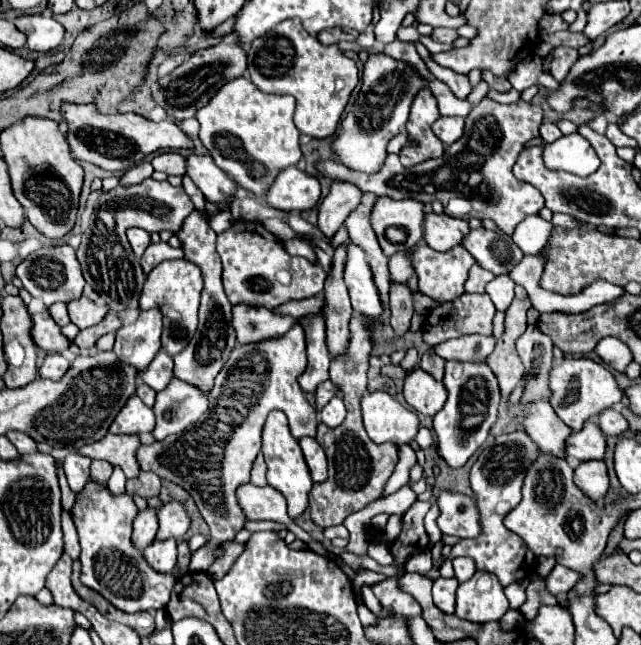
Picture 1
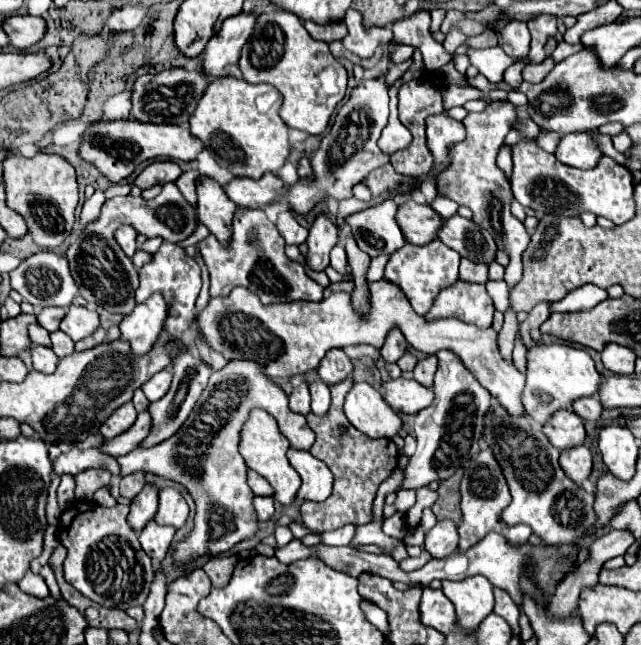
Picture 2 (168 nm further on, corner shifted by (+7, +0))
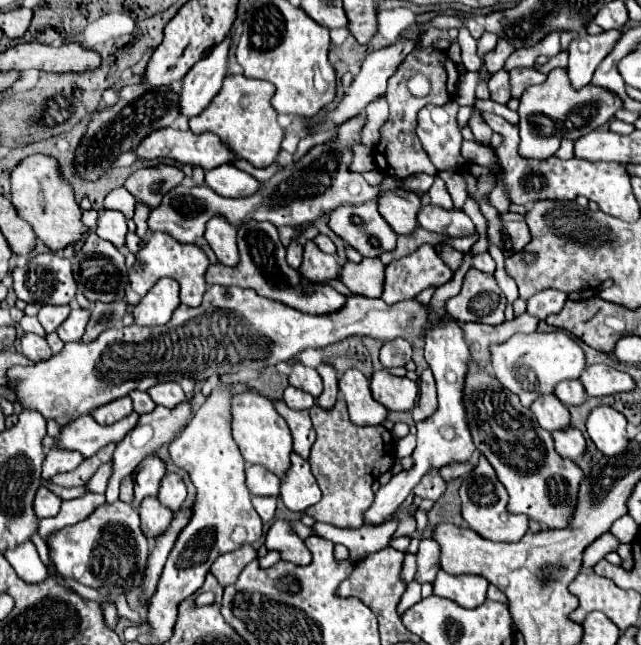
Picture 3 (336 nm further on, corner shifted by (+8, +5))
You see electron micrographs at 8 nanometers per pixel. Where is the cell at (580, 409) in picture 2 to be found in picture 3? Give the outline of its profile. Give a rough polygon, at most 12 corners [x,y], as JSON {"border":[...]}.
{"border":[[561,381],[555,395],[563,405],[581,405],[587,397],[579,381]]}

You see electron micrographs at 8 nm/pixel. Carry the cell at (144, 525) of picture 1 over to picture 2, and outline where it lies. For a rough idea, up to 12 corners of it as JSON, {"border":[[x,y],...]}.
{"border":[[154,486],[132,500],[128,524],[140,532],[158,510]]}

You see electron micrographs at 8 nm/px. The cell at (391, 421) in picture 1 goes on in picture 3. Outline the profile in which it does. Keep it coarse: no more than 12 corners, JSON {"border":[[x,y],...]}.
{"border":[[359,369],[339,375],[339,393],[355,425],[381,425],[387,409]]}

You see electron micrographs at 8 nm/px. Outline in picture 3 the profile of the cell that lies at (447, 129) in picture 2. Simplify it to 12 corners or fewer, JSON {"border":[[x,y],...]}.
{"border":[[457,101],[423,107],[417,137],[437,171],[461,169]]}

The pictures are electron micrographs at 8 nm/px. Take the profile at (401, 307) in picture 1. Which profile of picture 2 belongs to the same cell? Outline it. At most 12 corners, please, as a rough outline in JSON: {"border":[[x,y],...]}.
{"border":[[396,326],[380,348],[384,362],[396,362],[404,354],[406,340]]}

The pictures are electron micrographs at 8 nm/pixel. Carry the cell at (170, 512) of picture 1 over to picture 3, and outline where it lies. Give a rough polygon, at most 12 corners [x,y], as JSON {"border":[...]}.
{"border":[[179,473],[161,481],[159,501],[177,511],[187,497]]}

